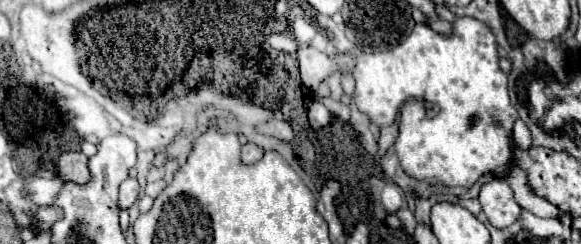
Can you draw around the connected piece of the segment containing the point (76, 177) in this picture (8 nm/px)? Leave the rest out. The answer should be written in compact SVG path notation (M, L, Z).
M64 152L58 160L58 176L66 182L86 184L90 180L88 158L82 152Z

